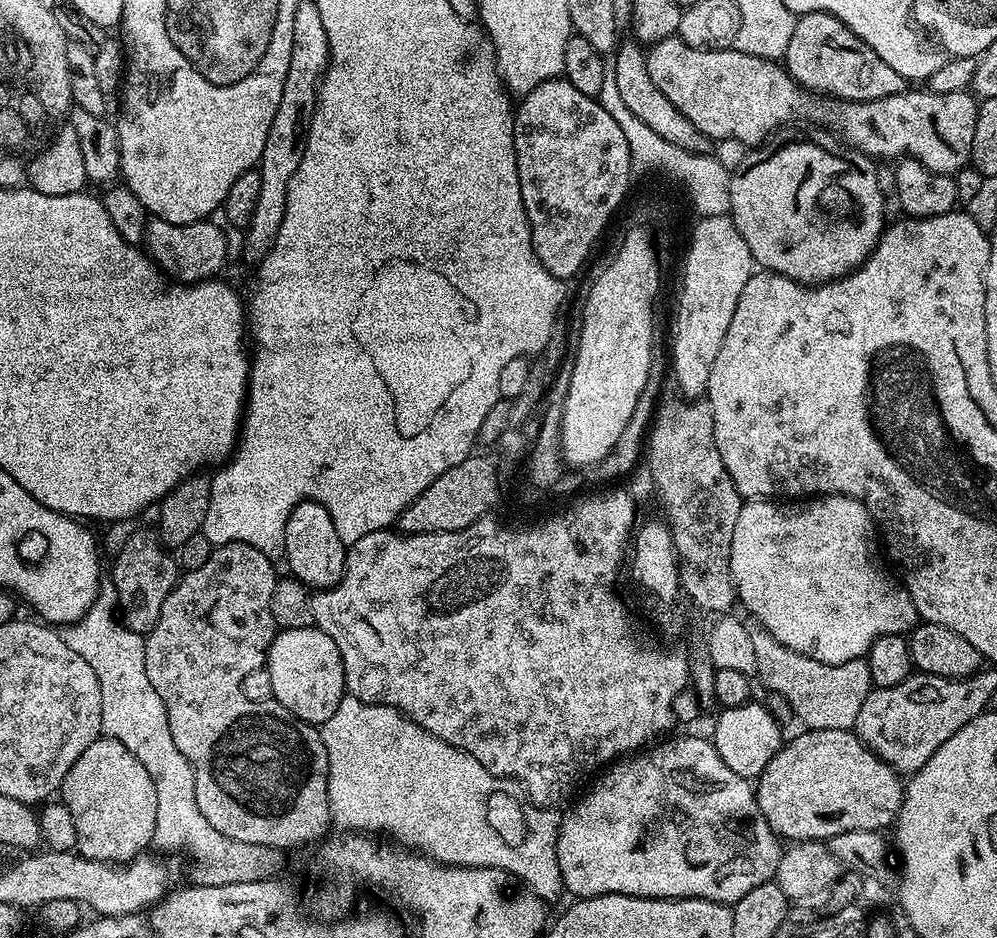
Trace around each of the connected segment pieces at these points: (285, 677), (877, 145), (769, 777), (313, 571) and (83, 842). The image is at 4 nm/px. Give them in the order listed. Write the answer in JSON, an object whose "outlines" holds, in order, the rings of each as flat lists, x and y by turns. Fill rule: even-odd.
{"outlines":[[[305,626,277,631,268,647,266,667,274,699,294,713,297,720,308,724,324,725,330,714,338,710,338,702,342,702,346,694,340,651,334,638,330,638,330,634,321,628]],[[674,35,651,45,646,55,654,86,658,86,658,90,662,90,662,94,670,98,672,105,682,114,686,114,686,118,690,118,694,126,698,126,702,135,716,142,737,139,747,146,753,146,759,140,766,139,768,132,782,127,783,124,792,124,795,120,809,120,812,124,829,124,849,144,849,149,863,152,865,156,877,161,896,162,901,158,911,158,922,162,922,166,932,172,955,174,972,158,978,100,968,90,950,94,905,90,877,100,837,100,821,98,817,93,800,87,800,83,788,75,787,68,777,61,742,54,737,52,735,47,710,52,707,48,686,46,686,42,682,42,679,35]],[[811,730,801,731,801,736,796,736,792,741,781,743,779,750,774,754,774,758,770,758,770,762,760,776,755,781,754,791,756,793,756,801,760,807,760,812,766,818,766,822,772,827,772,831,777,837,783,838,788,842,797,841,821,841,827,842,833,836,838,834,846,834,846,830,884,830,884,827,891,825,896,819,896,815,900,812,900,802,902,799,902,780,895,768,891,768,885,760,879,760,870,749,865,746,860,737,852,730]],[[304,500,290,514,284,527,282,556,288,559,288,568,293,577,301,580,309,589,327,590,344,577,344,563,348,557,346,545,338,538,330,514,312,500]],[[101,738,82,750,78,762,70,766,64,779,62,803,69,808,70,818,74,818,75,851,87,860,134,860,151,845,154,838,154,826,158,822,158,790,154,790,154,782,150,774,146,774,146,766,142,766,142,762,138,762,138,758,134,758,134,754,130,754,130,750,117,740]]]}

